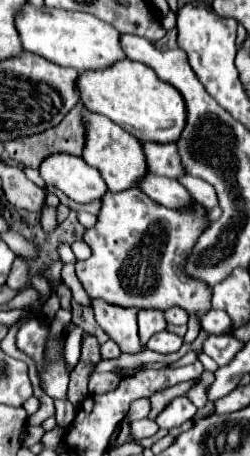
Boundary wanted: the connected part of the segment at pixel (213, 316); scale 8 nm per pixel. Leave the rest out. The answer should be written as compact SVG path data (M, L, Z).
M211 309L205 319L201 319L201 325L207 333L215 333L215 335L225 335L233 329L233 321L229 315L225 315L225 311L215 311Z

